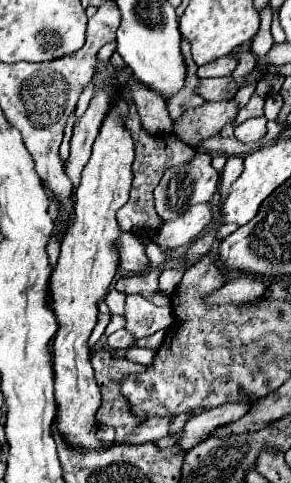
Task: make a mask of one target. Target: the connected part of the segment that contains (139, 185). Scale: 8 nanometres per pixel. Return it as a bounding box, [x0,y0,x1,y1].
[117,100,195,232]

